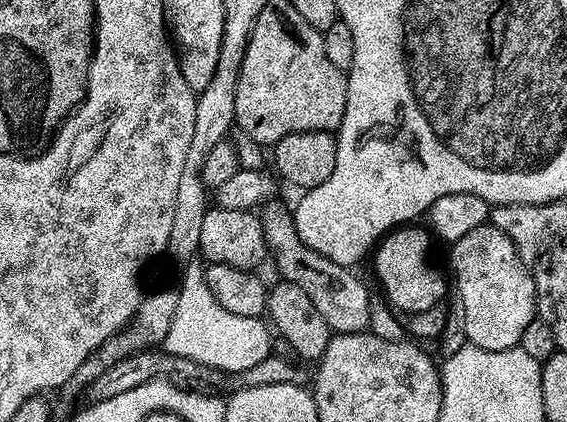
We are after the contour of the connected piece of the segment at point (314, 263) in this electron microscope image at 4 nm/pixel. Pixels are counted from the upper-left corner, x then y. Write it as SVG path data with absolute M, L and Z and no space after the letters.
M280 201L265 203L259 212L259 216L271 262L276 262L277 269L284 274L281 275L283 282L293 283L304 290L306 297L310 297L310 301L314 301L314 309L318 309L318 313L322 313L322 317L326 320L326 325L333 333L354 333L355 331L365 330L368 326L370 305L372 304L373 296L371 294L368 295L367 285L352 272L355 270L351 266L330 261L330 257L322 257L322 253L318 253L314 249L307 247L298 237L293 212L289 208L287 211L280 204Z

